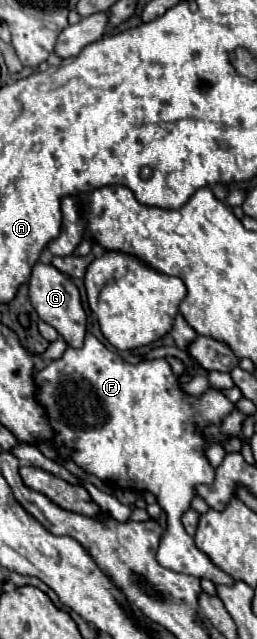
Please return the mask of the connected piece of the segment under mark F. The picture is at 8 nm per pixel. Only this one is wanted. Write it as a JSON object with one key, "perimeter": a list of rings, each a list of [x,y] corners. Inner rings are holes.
{"perimeter":[[[86,333],[84,345],[80,349],[68,347],[58,361],[52,361],[34,377],[40,387],[36,399],[46,409],[48,421],[54,429],[54,443],[74,449],[72,461],[78,467],[96,475],[104,483],[110,483],[112,487],[150,491],[156,495],[158,505],[168,517],[166,533],[162,535],[156,561],[170,571],[194,575],[198,579],[210,579],[214,585],[234,585],[234,579],[220,571],[194,545],[194,539],[184,531],[180,521],[196,497],[194,485],[214,481],[214,469],[202,453],[210,441],[198,435],[198,431],[212,423],[218,425],[234,409],[234,403],[218,389],[206,391],[200,397],[190,397],[180,391],[180,383],[176,381],[166,359],[140,361],[136,365],[128,363],[116,351],[110,351],[104,343],[100,343],[92,333]]]}

